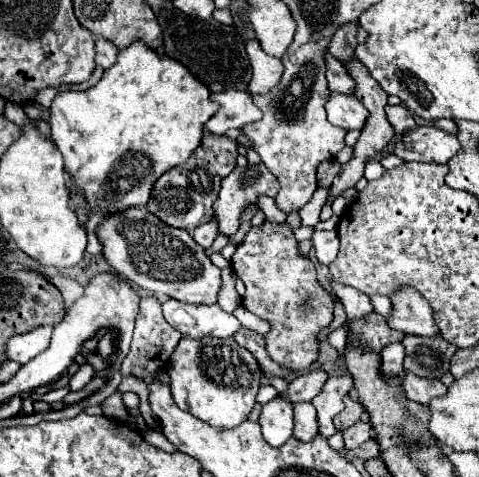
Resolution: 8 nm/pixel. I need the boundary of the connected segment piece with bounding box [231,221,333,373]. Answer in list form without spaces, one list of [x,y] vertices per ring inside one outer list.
[[[265,221],[261,227],[251,227],[243,243],[237,245],[231,263],[235,275],[247,287],[243,307],[271,323],[271,331],[265,337],[269,357],[295,373],[305,371],[319,353],[317,333],[333,321],[333,299],[319,285],[315,265],[299,253],[293,229],[287,223],[279,225],[271,221]]]

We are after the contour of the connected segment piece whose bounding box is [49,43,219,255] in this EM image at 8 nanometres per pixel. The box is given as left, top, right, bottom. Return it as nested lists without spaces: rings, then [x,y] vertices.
[[[133,43],[119,51],[119,57],[111,69],[105,69],[97,85],[87,91],[61,91],[51,103],[51,139],[65,157],[65,171],[71,175],[75,189],[85,197],[89,205],[87,221],[83,229],[87,233],[87,253],[99,255],[101,241],[95,229],[103,217],[127,211],[131,207],[145,207],[155,181],[169,169],[183,165],[191,153],[199,147],[203,125],[219,109],[209,99],[209,89],[199,83],[187,69],[165,57],[157,55],[145,43]]]

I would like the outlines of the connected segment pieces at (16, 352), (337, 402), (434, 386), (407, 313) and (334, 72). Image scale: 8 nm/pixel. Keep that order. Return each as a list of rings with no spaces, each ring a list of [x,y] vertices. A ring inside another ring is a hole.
[[[43,325],[39,329],[33,329],[29,333],[21,333],[15,335],[11,339],[7,339],[5,345],[5,357],[17,363],[27,363],[31,361],[35,355],[39,355],[43,349],[47,349],[49,339],[51,339],[51,325]]]
[[[331,375],[321,393],[311,401],[313,407],[317,409],[317,423],[319,423],[319,435],[331,437],[337,433],[333,425],[333,415],[343,409],[343,397],[349,393],[353,387],[353,379],[349,375]]]
[[[407,371],[401,375],[401,389],[407,399],[417,401],[421,405],[429,405],[431,397],[441,397],[447,393],[447,387],[441,381],[415,377],[413,373],[407,373]]]
[[[401,285],[391,295],[391,305],[393,311],[387,317],[387,325],[391,329],[399,329],[407,335],[421,335],[421,337],[439,335],[439,329],[435,327],[433,321],[433,311],[417,289]]]
[[[325,53],[325,63],[327,63],[327,73],[325,75],[327,75],[329,89],[353,95],[355,81],[349,77],[345,65],[341,61],[335,61],[335,57],[331,57],[331,53]]]

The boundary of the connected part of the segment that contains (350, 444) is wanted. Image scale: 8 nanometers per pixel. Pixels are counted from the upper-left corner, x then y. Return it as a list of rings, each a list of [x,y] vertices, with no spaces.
[[[357,421],[349,429],[345,429],[341,435],[343,435],[345,447],[347,449],[355,449],[355,447],[359,447],[365,441],[371,439],[371,423],[369,421]]]

